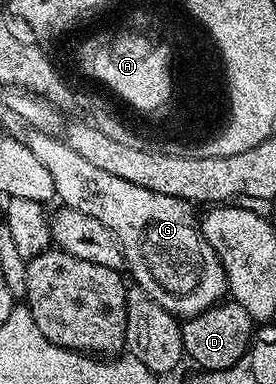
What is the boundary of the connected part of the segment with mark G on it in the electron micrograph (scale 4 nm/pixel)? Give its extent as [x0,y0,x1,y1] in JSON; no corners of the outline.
[26,130,229,318]

